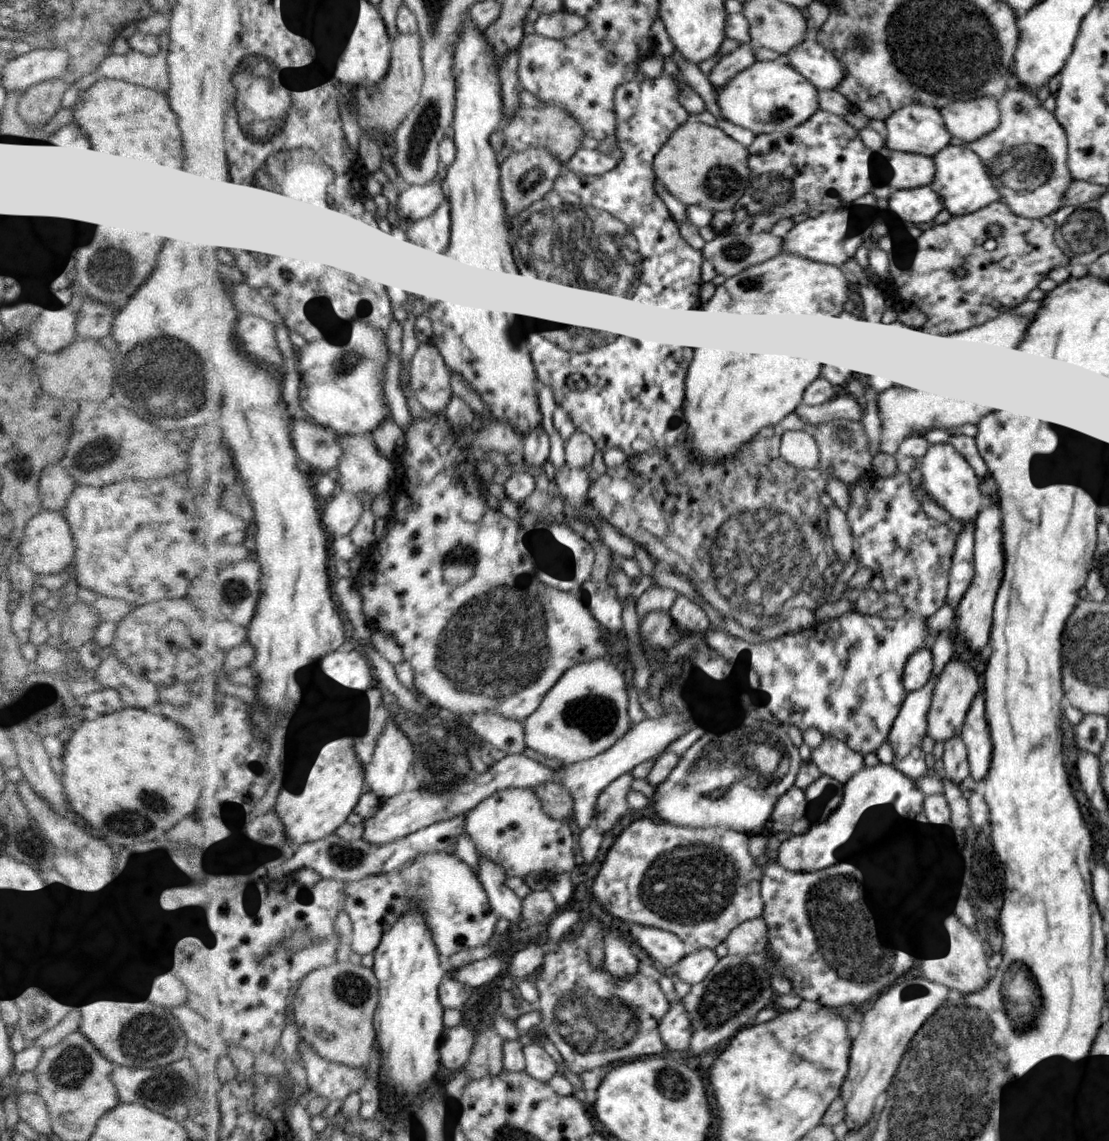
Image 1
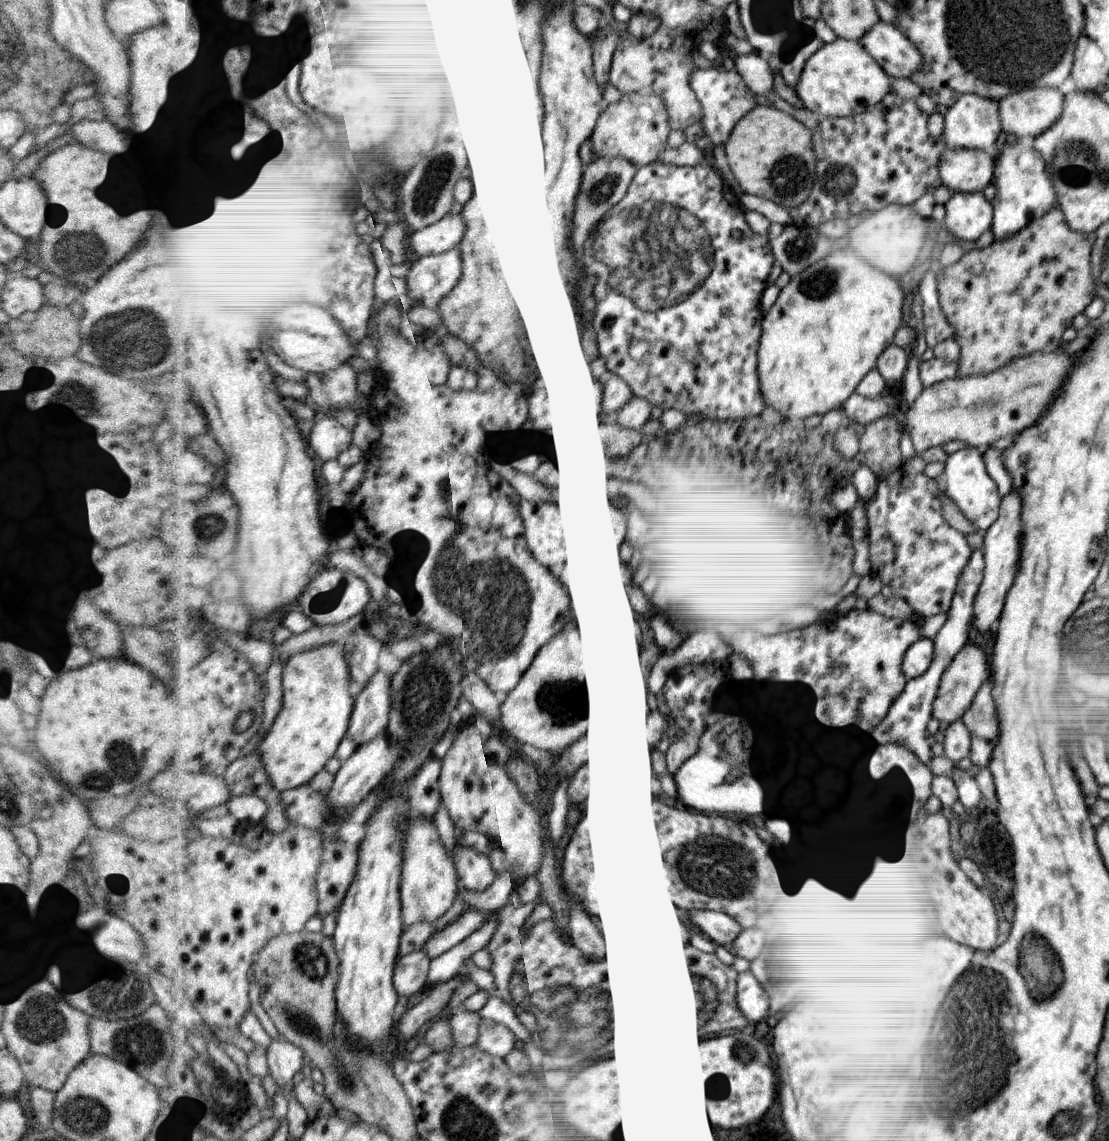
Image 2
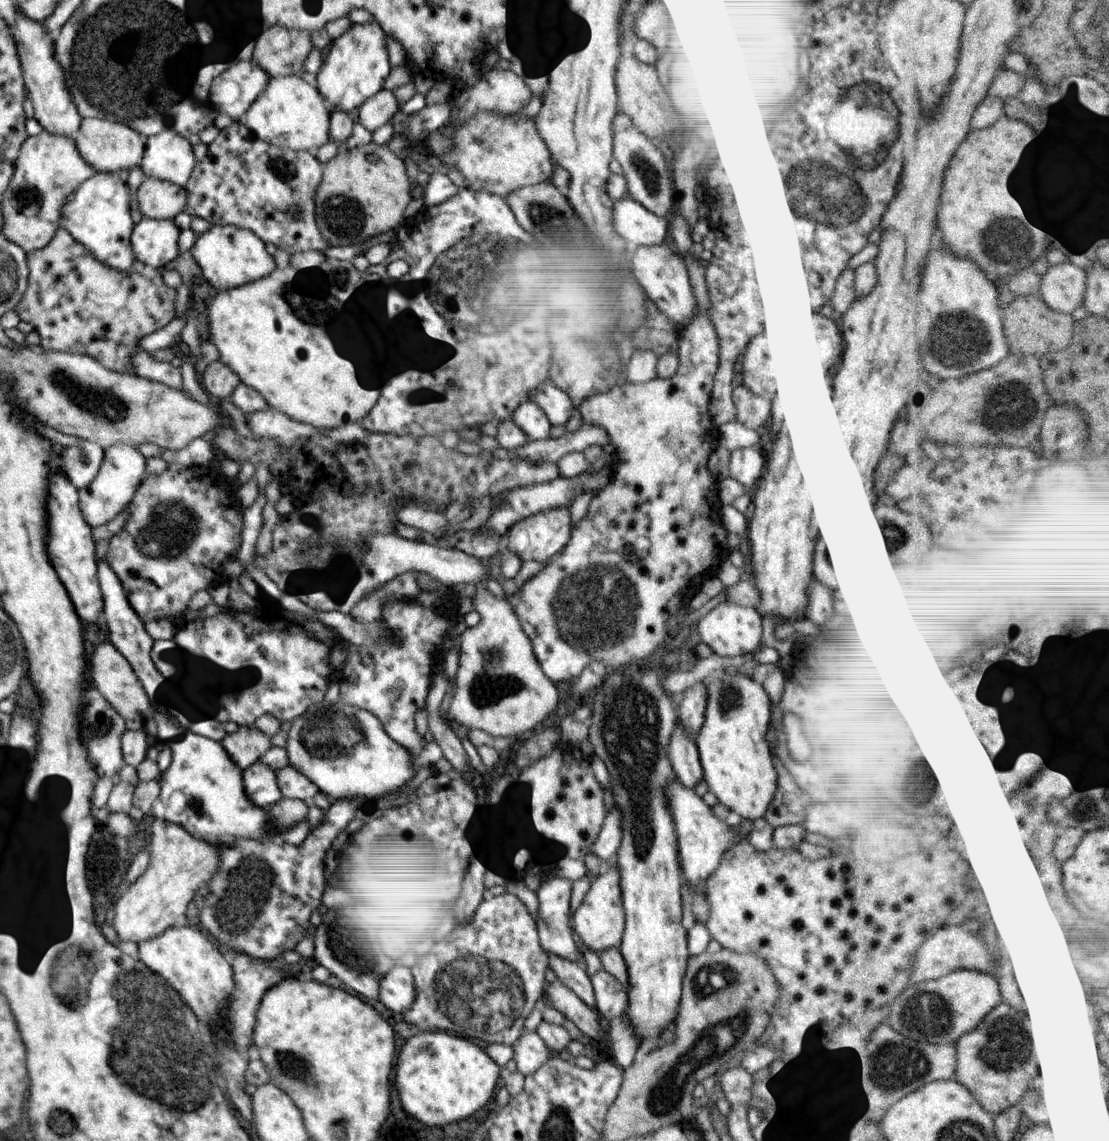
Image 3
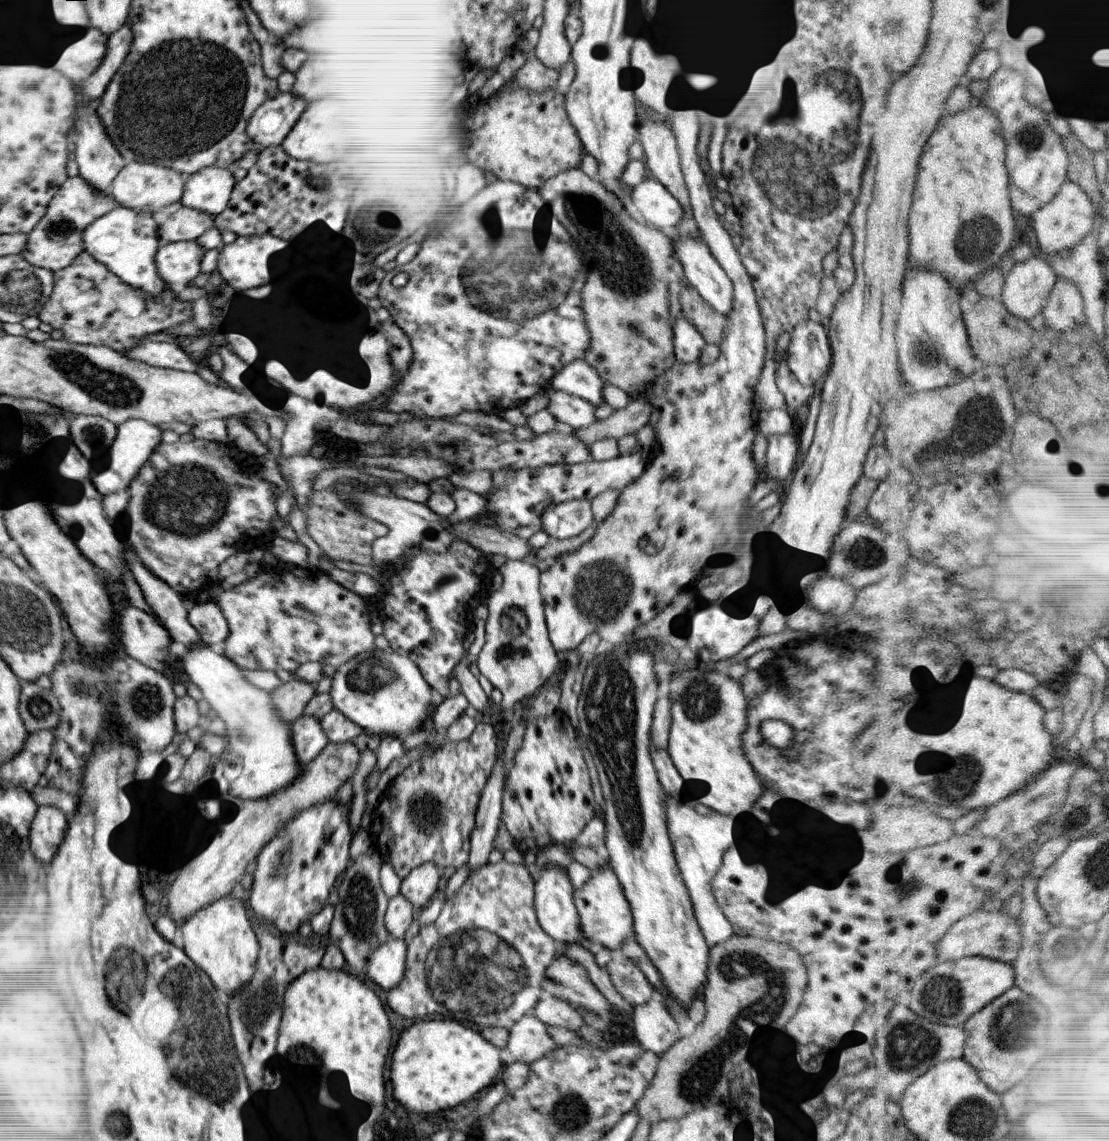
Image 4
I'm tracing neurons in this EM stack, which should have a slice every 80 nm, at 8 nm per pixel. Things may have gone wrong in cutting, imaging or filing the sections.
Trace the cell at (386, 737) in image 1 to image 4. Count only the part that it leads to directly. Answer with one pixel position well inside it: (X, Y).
(671, 780)

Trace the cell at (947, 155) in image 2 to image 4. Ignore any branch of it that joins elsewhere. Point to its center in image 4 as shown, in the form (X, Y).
(187, 225)

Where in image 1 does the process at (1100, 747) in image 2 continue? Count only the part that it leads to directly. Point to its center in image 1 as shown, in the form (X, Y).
(1087, 770)

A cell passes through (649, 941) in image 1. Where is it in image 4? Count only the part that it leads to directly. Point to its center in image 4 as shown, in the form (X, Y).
(422, 886)

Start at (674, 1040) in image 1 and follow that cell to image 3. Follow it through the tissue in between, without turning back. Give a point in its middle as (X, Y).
(398, 987)

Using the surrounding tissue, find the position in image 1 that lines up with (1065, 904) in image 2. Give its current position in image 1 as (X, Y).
(1057, 939)

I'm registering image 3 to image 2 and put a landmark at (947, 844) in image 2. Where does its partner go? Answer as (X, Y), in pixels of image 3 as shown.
(157, 847)

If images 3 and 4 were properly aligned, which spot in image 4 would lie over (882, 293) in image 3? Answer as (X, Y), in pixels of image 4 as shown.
(862, 294)

